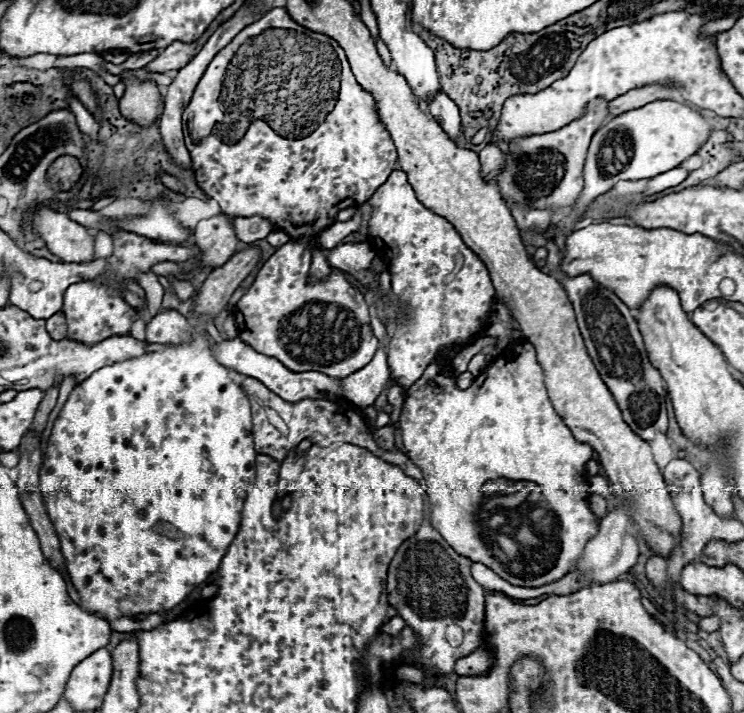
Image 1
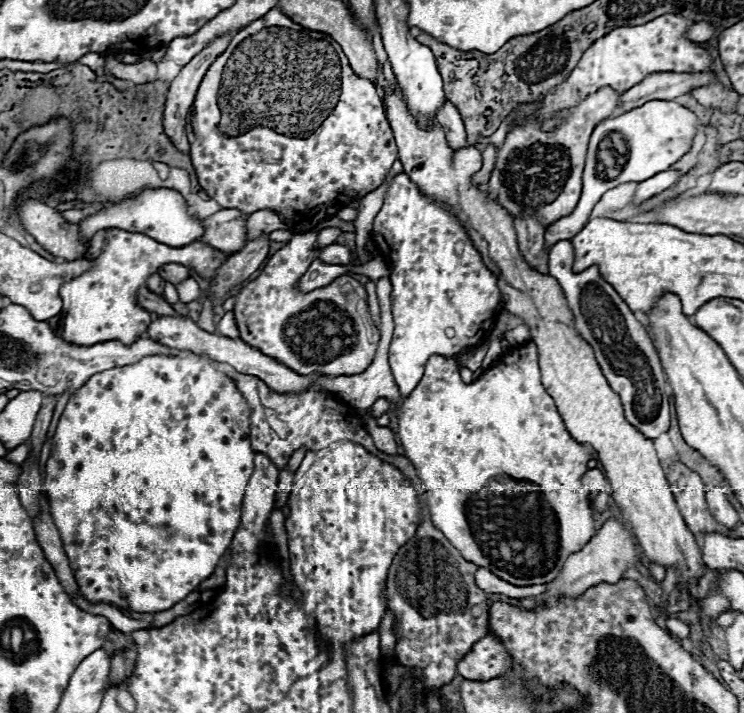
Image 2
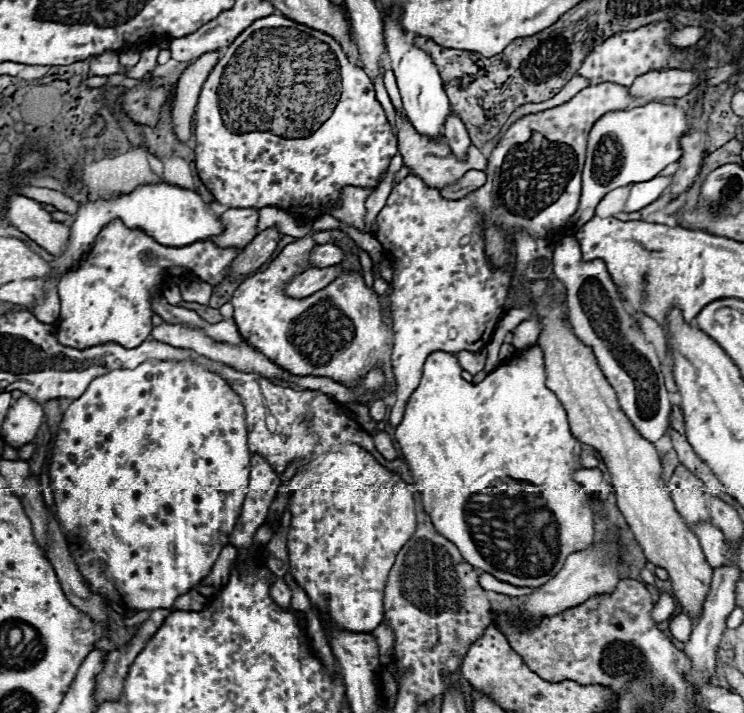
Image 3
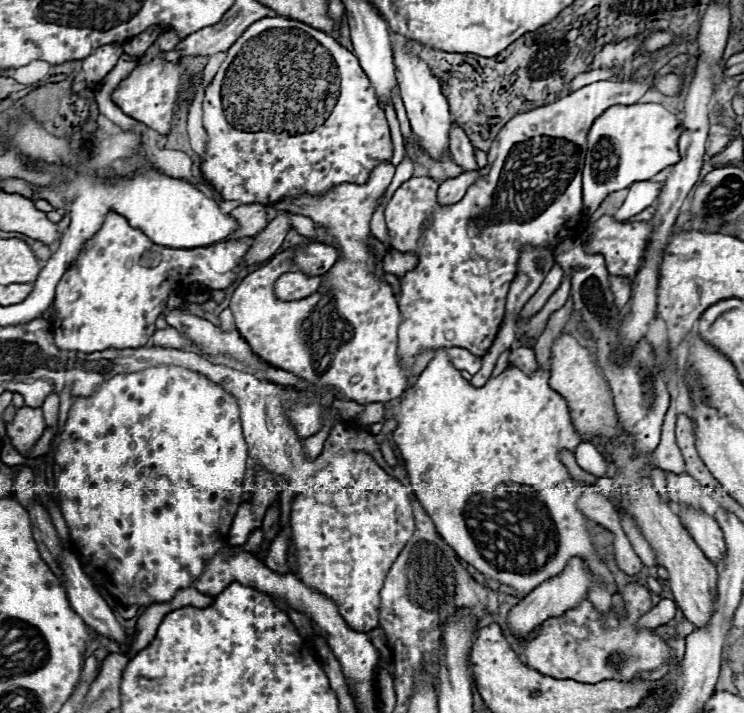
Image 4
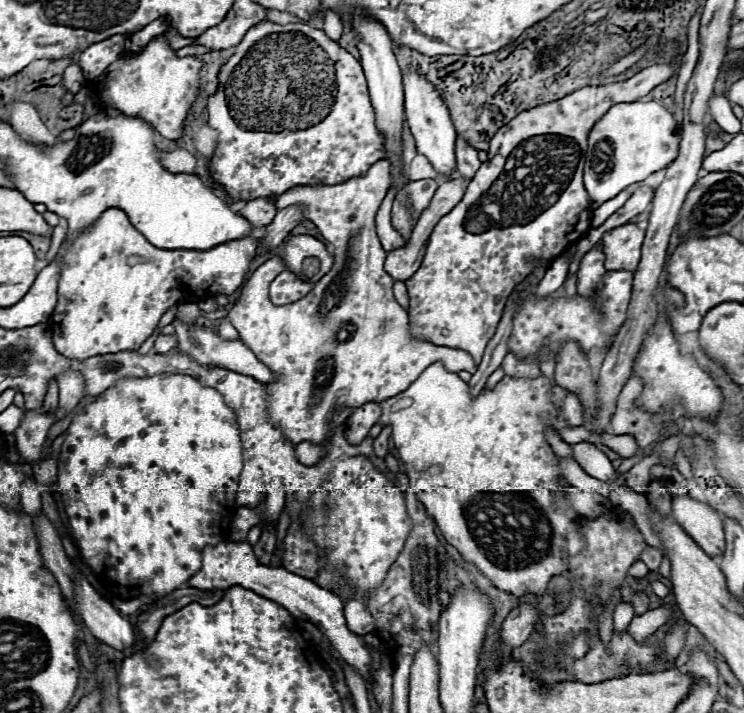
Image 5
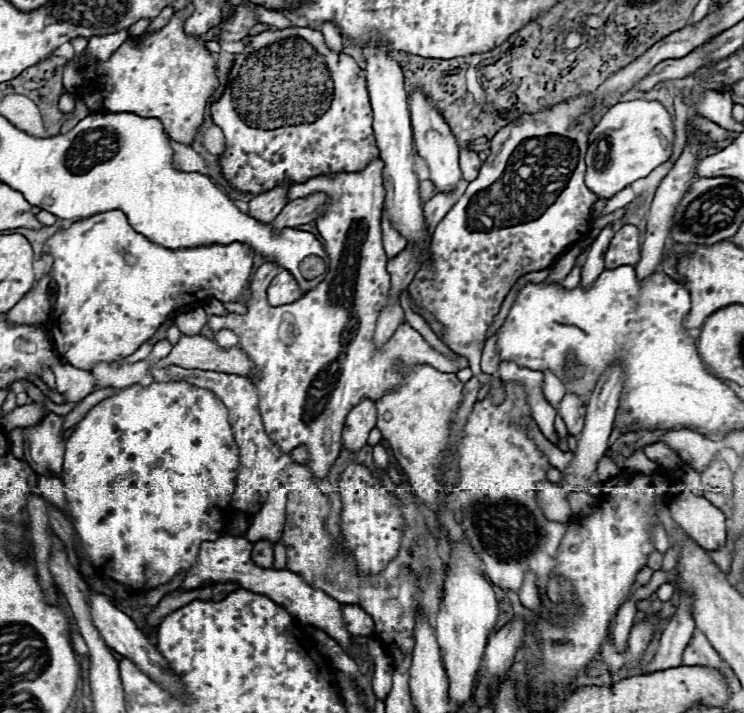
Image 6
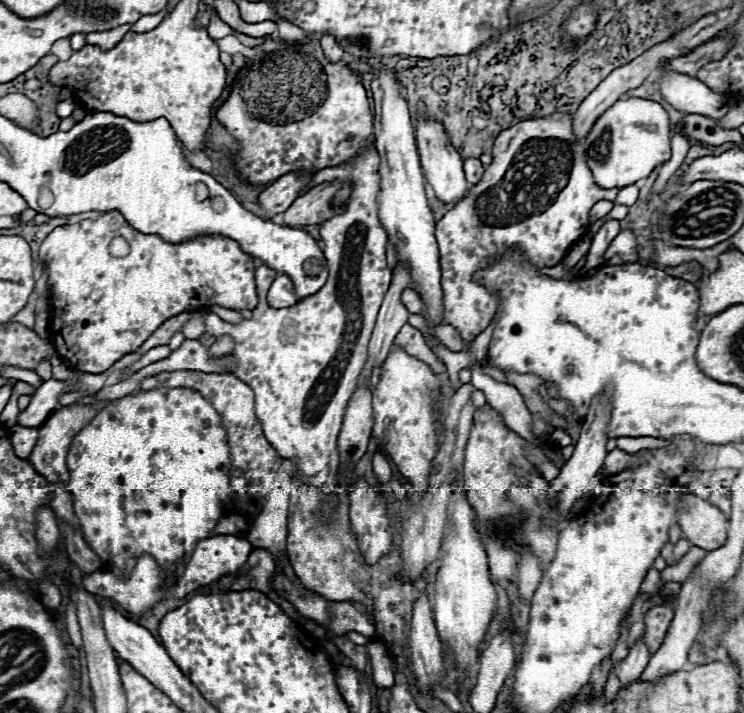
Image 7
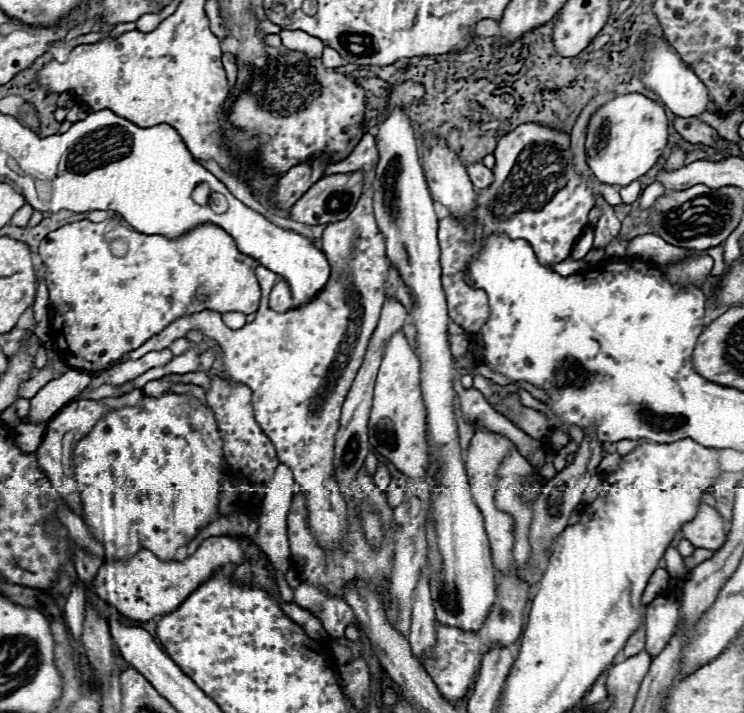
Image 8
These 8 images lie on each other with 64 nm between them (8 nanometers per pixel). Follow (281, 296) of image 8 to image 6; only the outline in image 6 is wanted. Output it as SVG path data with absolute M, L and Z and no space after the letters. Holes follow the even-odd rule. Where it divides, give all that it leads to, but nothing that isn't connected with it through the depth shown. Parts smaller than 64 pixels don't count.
M282 270L268 288L268 302L272 306L282 306L282 304L292 304L296 302L300 296L304 294L304 290L298 286L298 282L294 280L294 276L286 270Z

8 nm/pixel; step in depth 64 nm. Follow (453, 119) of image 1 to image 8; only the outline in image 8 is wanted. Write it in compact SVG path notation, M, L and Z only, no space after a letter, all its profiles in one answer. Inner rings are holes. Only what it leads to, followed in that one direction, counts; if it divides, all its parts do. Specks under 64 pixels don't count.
M476 162L476 164L470 164L468 166L468 176L470 176L470 182L474 184L474 188L486 188L492 184L492 172L490 168L486 168L482 162Z

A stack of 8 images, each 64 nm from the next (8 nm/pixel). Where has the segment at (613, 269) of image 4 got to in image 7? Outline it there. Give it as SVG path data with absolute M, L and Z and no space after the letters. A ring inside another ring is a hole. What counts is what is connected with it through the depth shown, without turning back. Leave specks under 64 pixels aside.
M620 230L620 234L612 240L608 246L604 260L608 266L616 266L618 262L638 262L638 252L636 252L638 240L634 230Z

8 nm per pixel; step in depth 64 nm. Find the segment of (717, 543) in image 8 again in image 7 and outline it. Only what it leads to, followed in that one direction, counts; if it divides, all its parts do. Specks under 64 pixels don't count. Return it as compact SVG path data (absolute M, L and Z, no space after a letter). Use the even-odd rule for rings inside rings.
M686 494L680 504L678 524L690 544L704 550L716 550L726 542L728 520L722 510L694 494Z

